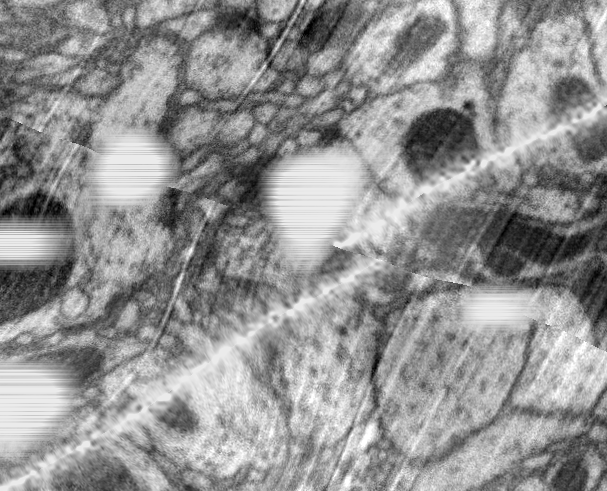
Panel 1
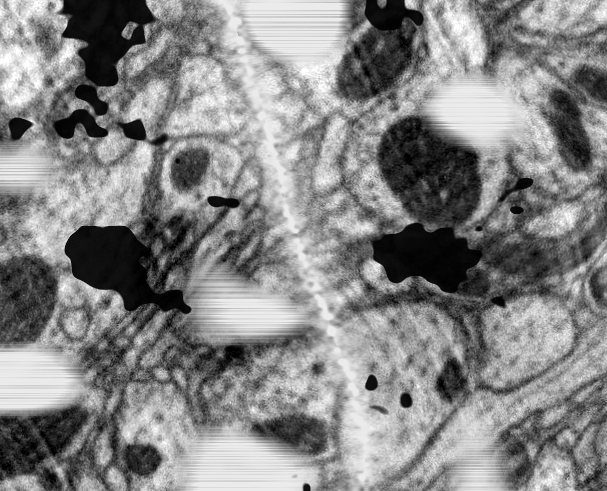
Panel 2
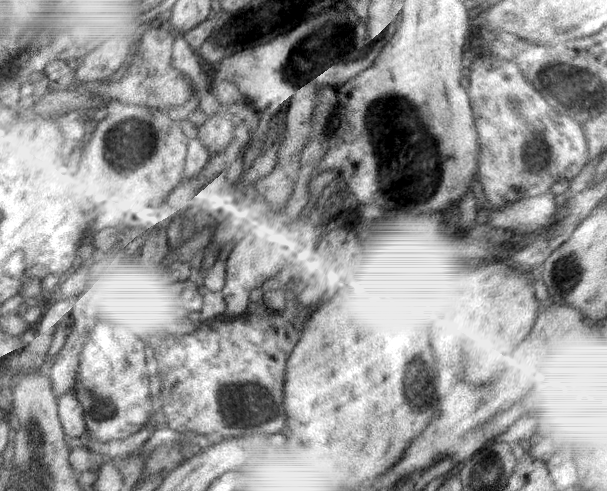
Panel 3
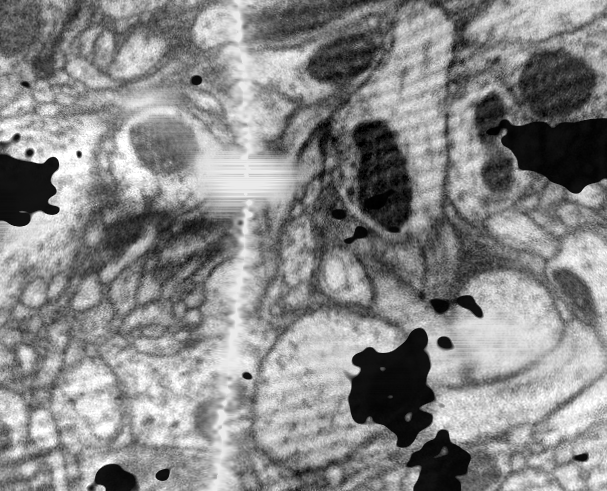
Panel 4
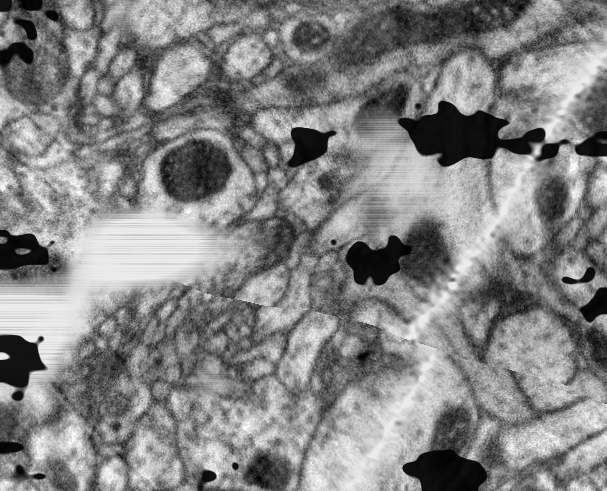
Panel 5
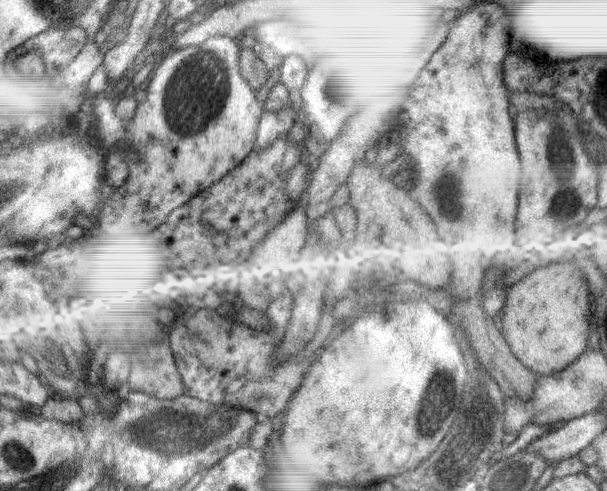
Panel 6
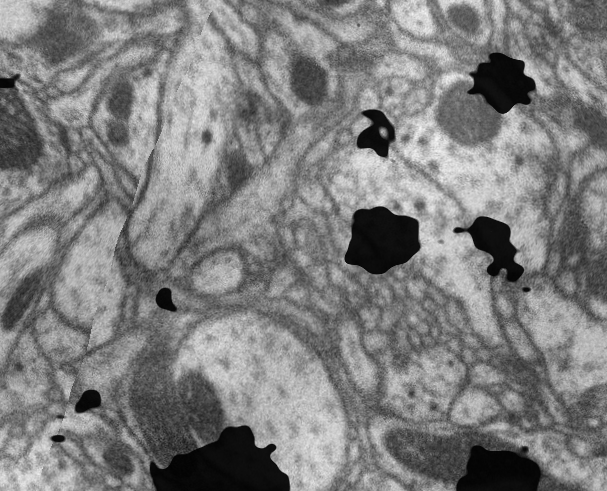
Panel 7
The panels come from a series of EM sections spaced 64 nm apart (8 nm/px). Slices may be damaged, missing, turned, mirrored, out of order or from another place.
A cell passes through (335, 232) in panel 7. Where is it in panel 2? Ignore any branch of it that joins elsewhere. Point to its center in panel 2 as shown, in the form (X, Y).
(274, 284)

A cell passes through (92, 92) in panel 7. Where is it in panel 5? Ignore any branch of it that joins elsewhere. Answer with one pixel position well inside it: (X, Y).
(606, 186)

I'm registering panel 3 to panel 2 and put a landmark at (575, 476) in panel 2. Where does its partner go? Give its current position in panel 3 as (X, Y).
(551, 486)

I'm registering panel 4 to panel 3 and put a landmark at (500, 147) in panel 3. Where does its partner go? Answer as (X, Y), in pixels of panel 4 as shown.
(465, 155)

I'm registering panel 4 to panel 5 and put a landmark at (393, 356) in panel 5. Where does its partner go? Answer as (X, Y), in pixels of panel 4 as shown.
(337, 304)

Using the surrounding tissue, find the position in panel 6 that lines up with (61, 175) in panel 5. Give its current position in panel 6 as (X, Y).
(74, 92)

